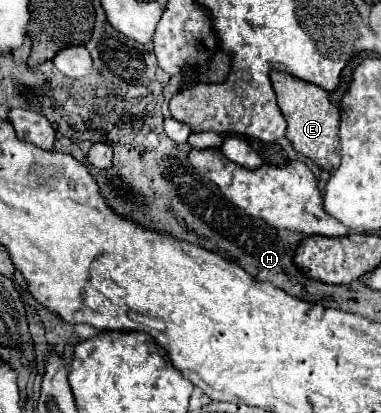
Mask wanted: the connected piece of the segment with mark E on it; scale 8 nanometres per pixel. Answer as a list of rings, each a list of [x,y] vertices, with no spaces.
[[[272,72],[272,86],[278,96],[278,106],[286,118],[286,138],[294,146],[294,150],[312,162],[316,162],[322,170],[334,172],[340,166],[340,138],[338,138],[338,124],[340,114],[338,108],[330,104],[328,92],[320,86],[310,82],[298,80],[284,72]]]

